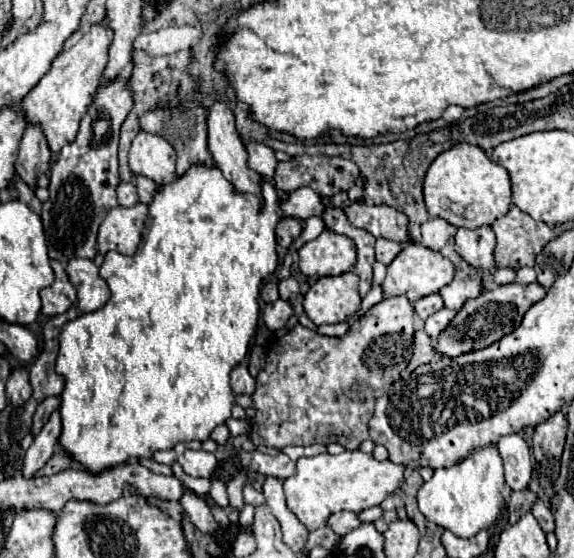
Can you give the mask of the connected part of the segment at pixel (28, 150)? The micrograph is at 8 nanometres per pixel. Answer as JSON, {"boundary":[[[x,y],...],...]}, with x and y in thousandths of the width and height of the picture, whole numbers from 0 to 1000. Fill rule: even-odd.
{"boundary":[[[45,226],[35,254],[28,308],[56,341],[63,341],[66,315],[80,312],[84,305],[87,305],[87,269],[84,269],[80,247],[70,229]]]}

